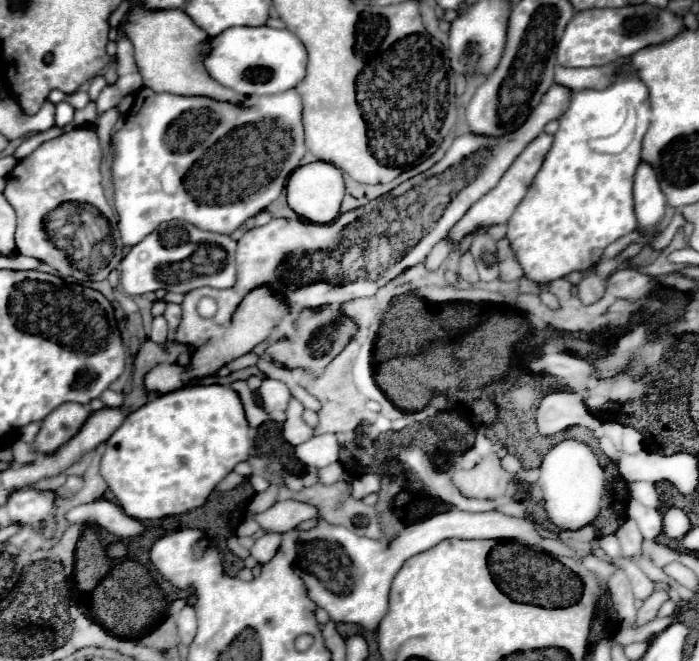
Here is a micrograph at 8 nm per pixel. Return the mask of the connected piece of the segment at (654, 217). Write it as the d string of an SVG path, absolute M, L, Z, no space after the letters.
M640 165L634 177L634 215L638 227L652 229L664 219L666 197L658 189L658 179L650 165Z

